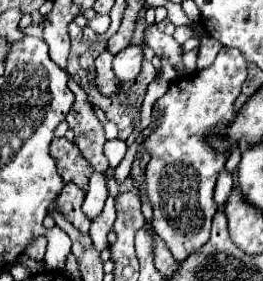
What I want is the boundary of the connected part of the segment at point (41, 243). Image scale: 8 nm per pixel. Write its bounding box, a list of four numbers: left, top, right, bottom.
[23,236,46,260]

